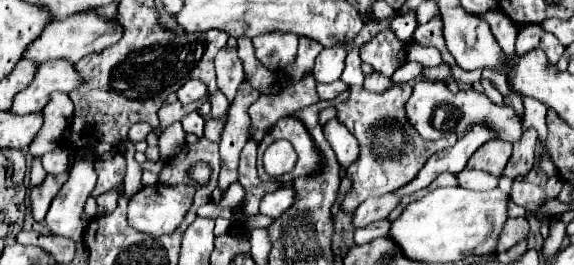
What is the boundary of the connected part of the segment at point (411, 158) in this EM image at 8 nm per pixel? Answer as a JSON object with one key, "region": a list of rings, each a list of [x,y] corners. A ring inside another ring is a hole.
{"region":[[[395,84],[393,88],[381,94],[373,94],[367,92],[363,86],[351,86],[349,98],[335,106],[337,118],[349,128],[349,132],[359,142],[359,158],[347,168],[351,190],[341,202],[343,212],[351,214],[367,198],[383,196],[405,186],[419,174],[421,166],[431,154],[457,142],[455,134],[449,134],[447,138],[441,138],[437,142],[427,142],[415,132],[415,128],[407,122],[405,114],[405,102],[409,100],[411,90],[411,84]]]}

